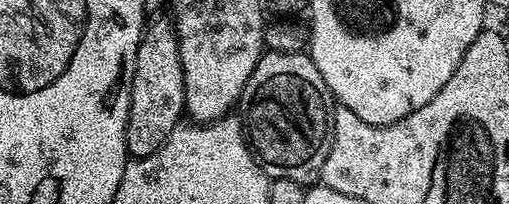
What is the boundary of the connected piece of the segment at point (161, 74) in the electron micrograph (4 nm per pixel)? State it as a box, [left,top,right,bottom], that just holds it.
[125,17,185,159]

